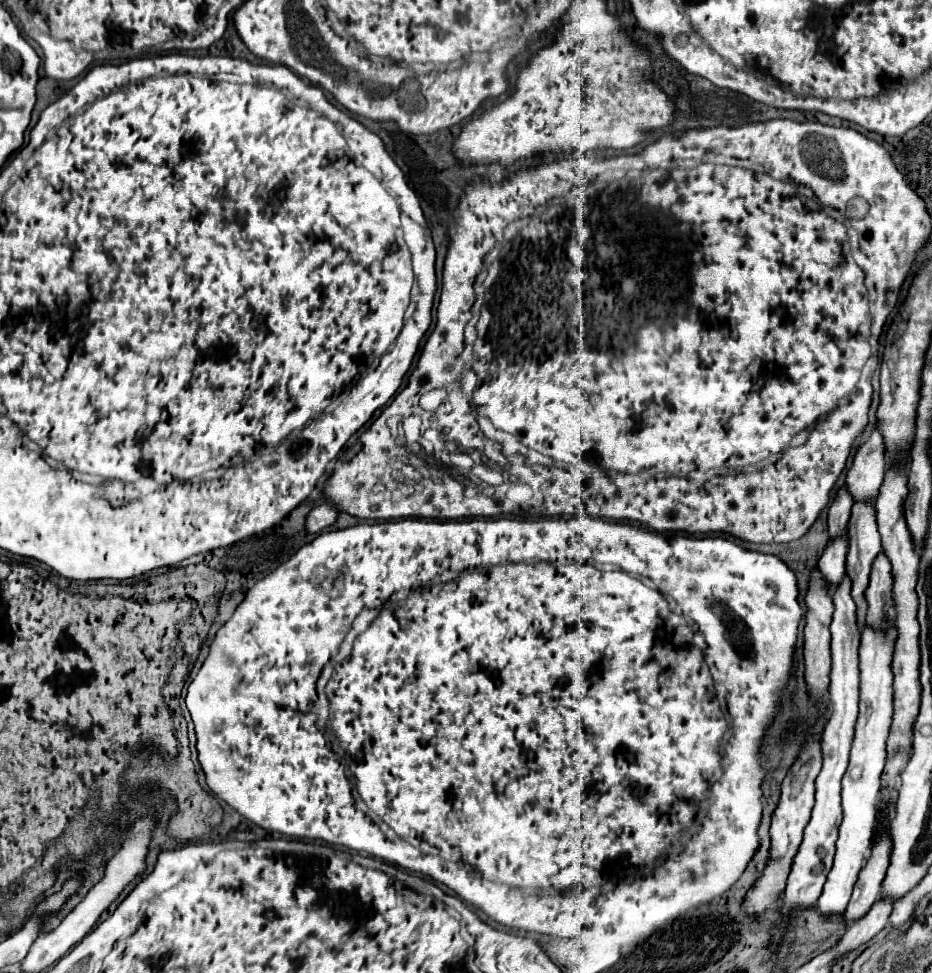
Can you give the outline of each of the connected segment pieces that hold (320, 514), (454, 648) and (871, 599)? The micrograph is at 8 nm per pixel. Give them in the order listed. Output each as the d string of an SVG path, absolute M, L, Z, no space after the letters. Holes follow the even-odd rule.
M321 504L321 506L317 506L317 508L313 508L311 510L311 514L307 516L307 530L309 532L321 532L321 530L325 530L327 526L331 526L331 524L335 524L335 520L337 520L337 516L339 516L339 512L337 512L337 508L335 506L331 506L331 504Z
M573 516L573 518L563 518L563 517L552 517L552 518L549 518L549 517L540 517L540 518L538 518L538 519L536 519L536 520L511 520L511 518L479 518L479 520L461 520L461 522L437 522L437 520L419 520L419 518L407 518L407 520L396 520L396 521L387 521L387 522L375 522L375 524L357 524L357 526L353 526L353 528L345 528L345 530L335 530L335 532L325 532L325 534L321 534L321 536L317 536L317 538L315 538L315 540L313 540L313 542L311 542L311 544L306 544L306 545L304 545L304 546L303 546L303 548L301 548L301 550L299 550L299 552L297 552L297 554L295 554L295 556L291 556L291 560L289 560L289 562L285 562L285 564L281 564L281 566L279 566L279 568L277 568L277 570L273 570L273 572L271 572L271 574L269 574L269 576L265 576L265 578L263 578L263 580L261 580L261 582L257 582L257 584L255 584L255 586L253 586L253 588L251 588L251 590L249 590L249 592L247 592L247 596L245 596L245 600L243 600L243 602L241 602L241 604L239 604L239 608L237 608L237 610L235 610L235 614L233 614L233 616L231 616L231 620L229 620L229 622L225 622L225 624L223 624L223 628L221 628L221 630L219 630L219 632L217 632L217 636L215 636L215 640L213 640L213 644L211 644L211 650L209 650L209 656L207 656L207 658L205 658L205 662L203 662L203 666L201 666L201 670L199 670L199 672L197 672L197 676L195 676L195 680L193 680L193 682L191 682L191 684L189 684L189 688L187 688L187 698L185 698L185 704L187 704L187 710L189 710L189 714L191 714L191 720L193 720L193 728L195 728L195 736L197 736L197 746L195 746L195 748L197 748L197 752L199 752L199 762L201 762L201 768L203 768L203 772L205 772L205 776L207 776L207 786L209 786L209 788L211 788L211 790L213 790L213 792L215 792L215 796L219 796L219 800L223 800L223 802L227 802L227 804L229 804L229 806L231 806L231 808L233 808L233 810L237 810L237 812L239 812L239 814L241 814L241 816L245 816L245 818L247 818L247 820L249 820L249 822L255 822L255 824L257 824L257 826L261 826L261 828L265 828L265 830L273 830L273 832L281 832L281 834L287 834L287 836L295 836L295 838L309 838L309 840L323 840L323 842L329 842L329 844L341 844L341 846L347 846L347 848L353 848L353 850L365 850L365 852L367 852L367 854L371 854L371 856L377 856L377 858L383 858L383 860L387 860L387 862L395 862L395 865L397 865L397 866L400 866L400 867L402 867L402 868L404 868L404 869L407 869L407 870L410 870L410 871L412 871L412 872L416 872L416 873L420 873L420 874L423 874L423 875L425 875L425 876L429 876L429 877L431 877L431 878L432 878L432 879L433 879L433 880L437 880L437 882L440 882L440 883L441 883L441 884L444 884L444 885L445 885L445 886L449 886L449 888L451 888L451 890L455 890L455 892L457 892L457 894L459 894L459 897L461 897L461 898L462 898L462 899L464 899L464 901L465 901L465 902L466 902L466 903L468 903L468 904L470 904L470 905L472 905L472 906L473 906L473 907L474 907L474 908L479 908L479 910L483 910L483 912L485 912L485 914L487 914L487 912L491 912L491 918L493 918L493 920L495 920L495 922L499 922L499 924L503 924L503 926L505 926L505 927L507 927L507 928L508 928L508 929L511 929L511 930L517 930L517 931L524 931L524 932L539 932L539 934L549 934L549 936L557 936L557 932L565 932L565 936L561 936L561 938L579 938L579 942L581 942L581 944L583 944L583 946L585 946L585 948L589 948L589 944L591 944L591 940L595 940L595 936L597 936L597 930L599 930L599 928L601 928L601 926L603 926L603 928L605 928L605 930L611 930L611 938L613 938L613 936L627 936L627 940L647 940L647 936L651 936L651 932L657 932L657 928L655 928L655 926L661 926L661 924L673 924L673 920L675 920L675 918L679 918L679 917L683 917L683 916L685 916L685 914L688 914L688 913L690 913L690 912L692 912L692 911L694 911L694 910L695 910L695 909L697 909L697 908L698 908L698 907L700 907L700 906L701 906L701 905L704 905L704 904L709 904L709 903L711 903L711 900L713 900L713 898L715 898L715 896L719 896L719 894L721 894L721 892L723 892L723 890L729 890L729 888L731 888L731 886L733 886L733 882L735 882L735 880L737 880L737 878L739 878L739 876L741 876L741 872L743 872L743 870L745 870L745 866L747 866L747 860L751 860L751 858L753 858L753 854L755 854L755 850L757 850L757 826L759 826L759 818L761 818L761 812L763 812L763 806L761 806L761 800L759 800L759 798L761 798L761 784L763 784L763 780L765 780L765 772L763 772L763 770L761 770L761 768L759 768L759 762L757 762L757 756L759 756L759 750L761 750L761 738L763 738L763 736L765 736L765 728L767 728L767 726L769 726L769 724L771 724L771 722L773 722L773 718L775 718L775 714L777 714L777 713L778 713L778 708L779 708L779 706L780 706L780 704L781 704L781 701L782 701L782 700L781 700L781 692L782 692L782 690L783 690L783 689L784 689L784 688L785 688L785 687L786 687L786 686L787 686L787 683L788 683L788 679L789 679L789 675L790 675L790 670L791 670L791 667L792 667L792 662L793 662L793 650L795 650L795 640L797 640L797 626L799 626L799 620L801 620L801 614L803 614L803 612L801 612L801 606L799 606L799 602L797 602L797 594L799 594L799 590L797 590L797 582L795 582L795 574L793 574L793 572L791 572L791 570L789 570L789 566L787 566L787 564L785 564L785 562L781 562L781 560L779 560L779 558L777 558L777 556L773 556L773 554L761 554L761 552L753 552L753 550L745 550L745 548L741 548L741 546L739 546L739 544L735 544L735 542L733 542L733 540L727 540L727 538L723 538L723 536L707 536L707 538L697 538L697 536L685 536L685 534L659 534L659 532L653 532L653 530L649 530L649 528L643 528L643 526L633 526L633 524L619 524L619 522L609 522L609 520L604 520L604 519L601 519L601 518L595 518L595 517L591 517L591 516ZM395 592L407 592L407 594L409 594L409 598L407 598L407 600L403 600L403 602L397 602L397 606L395 606L395 608L383 608L383 606L385 606L385 602L389 602L389 598L391 598L391 596L393 596L393 594L395 594ZM665 598L669 598L669 600L671 600L671 602L675 602L675 608L673 608L673 610L675 610L675 612L673 612L673 610L671 610L671 608L669 608L669 602L667 602L667 600L665 600ZM365 608L383 608L383 610L381 610L381 618L377 618L377 620L375 620L375 622L373 622L373 624L371 624L371 628L369 628L369 630L367 630L367 632L363 632L363 634L361 634L361 636L359 636L359 640L355 640L355 646L353 646L353 652L351 652L351 658L347 658L347 660L344 660L344 661L343 661L343 662L342 662L342 663L341 663L341 664L339 664L339 665L337 665L337 666L336 666L336 667L335 667L335 670L334 670L334 673L333 673L333 675L332 675L332 677L331 677L331 679L330 679L330 681L329 681L329 682L328 682L328 684L327 684L327 686L326 686L326 692L327 692L327 695L328 695L328 697L329 697L329 704L328 704L328 709L329 709L329 717L328 717L328 719L327 719L327 721L326 721L326 724L325 724L325 730L327 730L327 732L329 732L329 734L331 734L331 736L333 736L333 738L335 738L335 740L339 740L339 744L341 744L341 748L343 748L343 750L357 750L357 752L363 752L363 754L361 754L361 756L353 756L353 764L351 764L351 770L353 770L353 774L355 774L355 778L357 778L357 790L359 790L359 794L361 794L361 798L363 798L363 800L365 800L365 802L367 802L367 806L369 806L369 808L371 808L371 810L373 810L373 812L375 812L375 814L377 814L377 816L381 816L381 818L383 818L383 822L385 822L385 824L387 824L387 826L389 826L389 828L393 828L393 830L395 830L395 832L397 832L397 834L399 834L399 836L401 836L401 838L405 838L405 840L407 840L407 842L409 842L409 843L407 843L407 842L405 842L405 841L404 841L404 840L403 840L403 839L401 839L401 838L400 838L400 837L398 837L398 836L397 836L397 835L396 835L396 834L395 834L395 833L394 833L394 832L393 832L393 831L389 831L389 832L384 832L384 834L383 834L383 832L381 832L381 829L382 829L382 831L383 831L383 826L382 826L382 825L381 825L381 826L380 826L380 827L381 827L381 828L379 828L379 826L377 826L377 824L375 824L375 822L373 822L373 820L370 820L370 817L369 817L369 815L367 815L367 814L365 814L365 813L363 813L363 812L362 812L362 811L360 811L360 810L358 810L358 809L357 809L357 808L355 808L355 802L353 802L353 792L351 792L351 782L349 782L349 778L347 778L347 772L345 772L345 765L344 765L344 763L343 763L343 762L342 762L342 761L341 761L341 756L340 756L340 755L339 755L339 754L338 754L338 753L337 753L337 751L334 751L334 749L333 749L333 747L332 747L332 743L331 743L331 741L330 741L330 740L329 740L329 734L328 734L328 733L326 733L326 732L325 732L325 731L323 731L323 727L322 727L322 726L320 726L320 725L318 725L318 723L317 723L317 716L316 716L316 715L315 715L315 714L313 714L313 706L315 706L315 702L317 702L317 678L319 678L319 674L321 674L321 670L323 670L323 666L325 666L325 664L327 664L327 662L329 662L329 660L331 660L331 659L332 659L332 658L334 658L334 657L335 657L335 656L336 656L336 654L337 654L337 653L338 653L338 650L339 650L339 647L340 647L340 645L341 645L341 642L343 642L343 639L344 639L344 638L345 638L345 636L346 636L346 635L347 635L347 633L348 633L348 632L349 632L349 630L350 630L350 629L351 629L351 625L352 625L352 623L353 623L353 621L354 621L354 620L355 620L355 618L357 618L357 614L359 614L359 612L363 612L363 610L365 610ZM681 616L691 616L691 620L693 620L693 622L695 622L695 624L697 624L697 633L695 633L695 635L694 635L694 637L693 637L693 630L691 630L691 628L689 628L689 624L687 624L687 622L685 622L685 620L683 620L683 618L681 618ZM751 624L759 624L759 630L763 630L763 632L751 632ZM711 676L713 676L713 680L715 680L715 684L717 684L717 688L719 688L719 690L725 690L725 692L727 692L727 718L729 718L729 722L728 722L728 725L729 725L729 727L728 727L728 729L727 729L727 720L725 720L725 714L724 714L724 706L721 706L721 705L720 705L720 703L719 703L719 702L717 702L717 701L718 701L718 699L717 699L717 698L715 698L715 688L713 688L713 680L711 680ZM420 850L423 850L423 852L425 852L425 854L439 854L439 856L441 856L441 858L445 858L445 860L453 860L453 862L465 862L465 864L443 864L443 860L439 860L439 856L436 856L436 855L432 855L432 856L431 856L431 855L423 855L423 854L422 854L422 853L421 853L421 851L420 851ZM631 858L641 858L641 864L637 864L637 866L638 866L638 867L634 867L634 870L629 870L629 866L633 866L633 864L635 864L635 862L631 862L631 860L632 860L632 859L631 859ZM624 872L625 872L625 874L628 874L628 873L629 873L629 874L633 874L633 876L631 876L631 878L625 878L625 880L621 880L621 878L619 878L619 877L621 877L621 876L622 876L622 875L623 875L623 874L622 874L622 873L624 873Z
M883 550L877 554L871 566L871 578L867 586L867 626L879 626L883 618L887 618L889 608L893 606L893 576L891 576L891 562L883 556Z

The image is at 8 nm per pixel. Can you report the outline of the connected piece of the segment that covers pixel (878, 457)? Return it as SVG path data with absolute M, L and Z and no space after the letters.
M873 426L871 436L857 448L853 464L847 472L847 488L855 500L877 500L879 486L887 468L887 458L883 452L883 436Z

